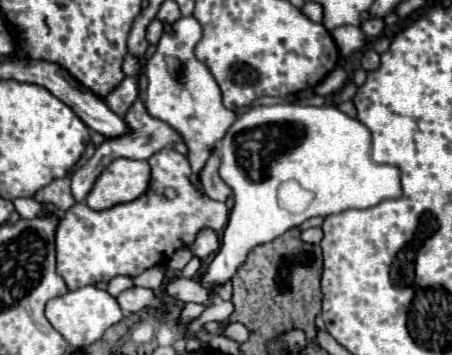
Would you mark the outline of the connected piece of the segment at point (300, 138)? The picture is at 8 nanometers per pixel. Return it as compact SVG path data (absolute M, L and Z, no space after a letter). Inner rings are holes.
M280 103L280 105L252 107L248 113L240 115L236 123L228 129L228 135L224 135L218 151L222 159L220 177L232 189L234 207L230 211L230 219L222 235L220 251L206 263L204 273L200 277L200 283L208 287L208 291L212 293L216 287L228 283L236 275L238 267L246 261L246 255L254 247L270 243L272 239L280 237L292 227L298 227L306 219L316 215L326 217L332 213L342 213L346 209L368 209L384 199L398 199L402 195L398 167L372 161L372 135L368 127L358 119L348 117L334 105L314 107L298 103ZM288 179L300 181L304 189L314 193L310 205L300 213L290 213L288 209L282 209L278 205L278 185Z

